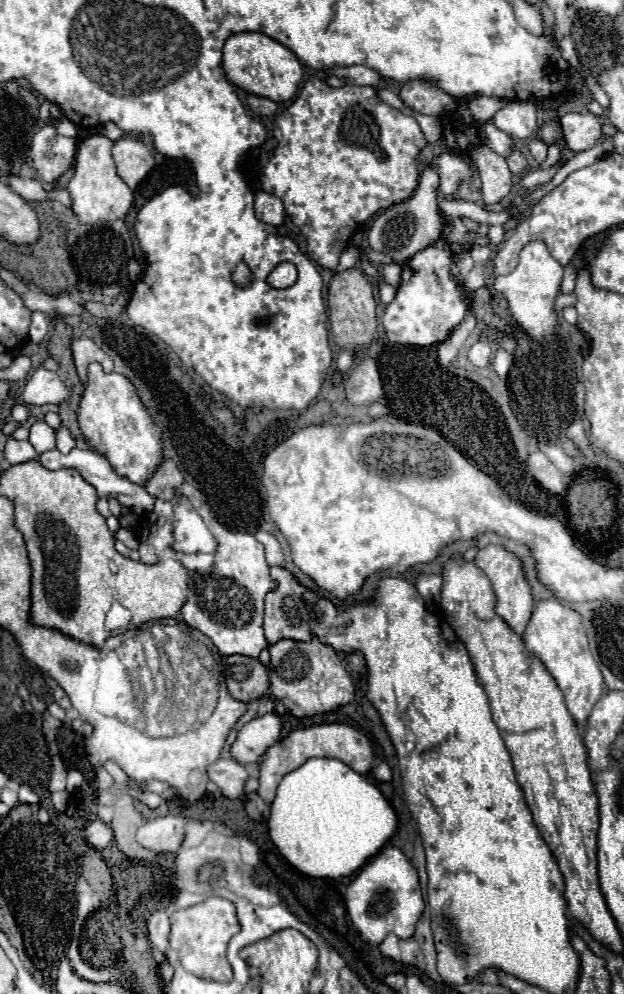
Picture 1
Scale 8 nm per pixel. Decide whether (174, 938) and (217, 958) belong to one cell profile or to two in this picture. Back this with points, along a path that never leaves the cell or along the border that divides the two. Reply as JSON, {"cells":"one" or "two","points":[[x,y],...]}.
{"cells":"one","points":[[197,949]]}

